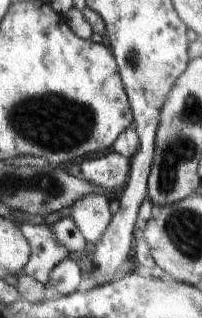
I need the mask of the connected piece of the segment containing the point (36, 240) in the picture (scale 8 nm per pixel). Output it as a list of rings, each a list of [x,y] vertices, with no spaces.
[[[25,224],[21,225],[21,230],[31,247],[29,260],[22,267],[22,273],[47,287],[50,272],[69,253],[52,239],[51,225]]]

